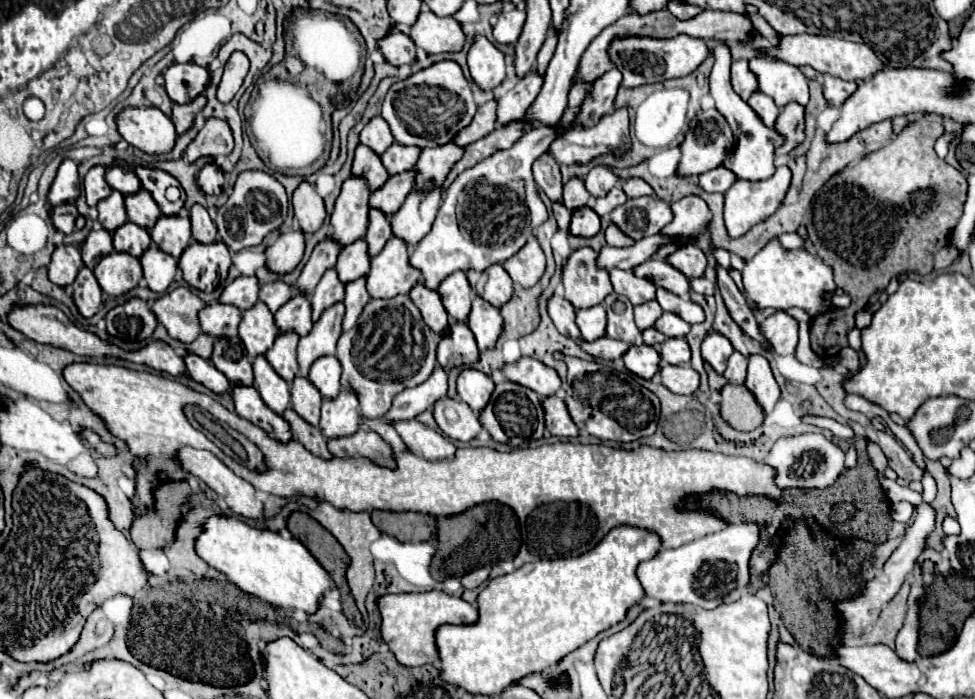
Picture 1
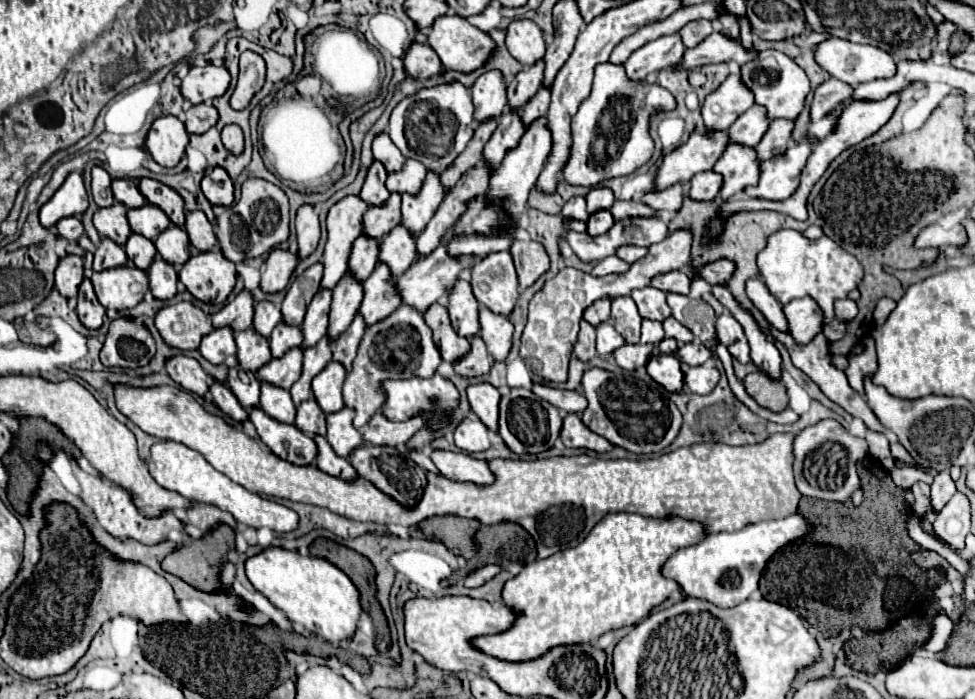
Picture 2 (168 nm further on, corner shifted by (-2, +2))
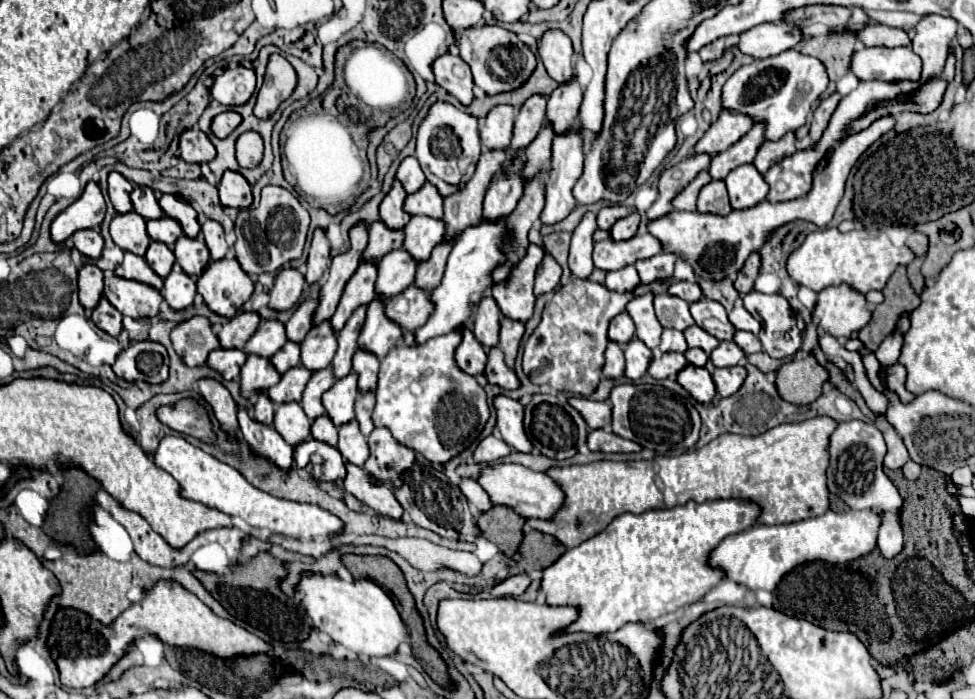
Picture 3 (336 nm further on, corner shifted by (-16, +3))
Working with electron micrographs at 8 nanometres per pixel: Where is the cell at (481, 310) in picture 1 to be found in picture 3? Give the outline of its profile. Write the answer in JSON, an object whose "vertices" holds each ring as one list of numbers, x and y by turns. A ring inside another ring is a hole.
{"vertices":[[502,316,502,320,500,320,500,342,498,342,498,348,504,352,506,364,510,368,514,368,514,360,516,360,516,354,518,354,518,346,520,346,522,334,524,334,524,322,510,320,510,318]]}

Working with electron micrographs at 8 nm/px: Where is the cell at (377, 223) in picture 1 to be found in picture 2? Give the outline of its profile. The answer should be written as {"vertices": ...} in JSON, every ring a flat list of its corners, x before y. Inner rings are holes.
{"vertices":[[360,235,354,241,352,253,348,259,348,271,358,283,364,283,364,279,368,279,368,275,374,271,378,263,378,245,380,241,364,235]]}

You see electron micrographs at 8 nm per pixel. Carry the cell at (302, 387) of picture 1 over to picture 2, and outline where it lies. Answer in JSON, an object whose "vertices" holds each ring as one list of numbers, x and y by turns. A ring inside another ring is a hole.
{"vertices":[[314,399,300,403,296,415,296,427,302,433,322,435,322,437,326,435,326,415,322,413,322,409,318,409,318,403]]}

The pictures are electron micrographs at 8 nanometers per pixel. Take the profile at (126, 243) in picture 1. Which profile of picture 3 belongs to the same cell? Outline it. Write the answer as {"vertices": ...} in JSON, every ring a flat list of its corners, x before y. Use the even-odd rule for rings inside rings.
{"vertices":[[152,240,148,250,146,250,146,256,144,256,150,264,150,268,158,274,158,276,168,276,168,272,172,270,172,264,174,264,174,254,172,250,164,244,164,242,156,242]]}

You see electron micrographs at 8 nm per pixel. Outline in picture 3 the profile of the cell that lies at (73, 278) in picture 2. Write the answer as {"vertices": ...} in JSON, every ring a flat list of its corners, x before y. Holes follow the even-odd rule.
{"vertices":[[84,264,78,270,78,296,84,308,94,308,102,296,102,270,96,264]]}

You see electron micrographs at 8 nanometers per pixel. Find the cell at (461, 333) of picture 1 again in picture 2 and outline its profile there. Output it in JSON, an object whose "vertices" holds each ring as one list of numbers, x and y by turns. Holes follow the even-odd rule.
{"vertices":[[474,337,472,341,472,349,466,357,462,357,460,361,454,363,454,369,458,375,464,375,464,377,478,377,478,375,484,375,490,371,494,359,488,355,486,351,486,345,482,341,482,337]]}

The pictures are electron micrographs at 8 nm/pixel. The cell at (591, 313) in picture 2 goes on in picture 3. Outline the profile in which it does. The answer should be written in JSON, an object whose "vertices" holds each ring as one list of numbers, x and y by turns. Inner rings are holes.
{"vertices":[[620,312,618,316,614,316,610,320,608,338,616,340,618,344,626,344,628,340,634,338,634,324,632,324,632,318,626,312]]}

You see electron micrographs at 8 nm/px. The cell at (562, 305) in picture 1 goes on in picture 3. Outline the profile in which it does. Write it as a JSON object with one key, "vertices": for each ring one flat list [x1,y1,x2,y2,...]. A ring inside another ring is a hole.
{"vertices":[[610,340,608,346,606,346,606,352,604,352,604,358,606,358,606,362,604,362,602,374,606,378,620,378,620,376,624,376,624,354,622,354,620,344]]}

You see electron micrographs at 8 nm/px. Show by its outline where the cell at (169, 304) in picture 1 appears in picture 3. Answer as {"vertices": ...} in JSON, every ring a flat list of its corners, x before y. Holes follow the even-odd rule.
{"vertices":[[192,316,172,328,172,346,188,366,204,364,210,350,218,348,218,336,206,316]]}

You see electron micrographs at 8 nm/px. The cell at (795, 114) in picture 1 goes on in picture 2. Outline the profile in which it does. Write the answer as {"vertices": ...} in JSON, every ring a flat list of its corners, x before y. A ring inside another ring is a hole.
{"vertices":[[776,119,768,125,768,131,764,133,762,141,754,147,758,153,758,161,766,161,774,155,780,155,788,149,790,135,792,135,794,121,790,119]]}

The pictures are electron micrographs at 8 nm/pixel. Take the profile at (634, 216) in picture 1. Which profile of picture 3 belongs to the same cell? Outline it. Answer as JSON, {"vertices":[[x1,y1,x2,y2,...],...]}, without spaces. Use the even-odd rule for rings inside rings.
{"vertices":[[642,232,632,236,630,240,604,240,604,242,596,242,594,244,594,266,602,268,606,272,610,270,620,270,624,268,624,264,634,264,640,258,650,258,654,254,660,254,662,242,658,238,654,238,650,232]]}

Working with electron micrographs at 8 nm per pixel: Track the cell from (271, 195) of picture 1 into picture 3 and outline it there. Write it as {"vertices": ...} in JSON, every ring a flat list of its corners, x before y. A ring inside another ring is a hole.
{"vertices":[[264,186,258,208,240,210,236,218,236,260,250,274,276,272,284,264,302,256,310,216,298,198,282,186]]}

